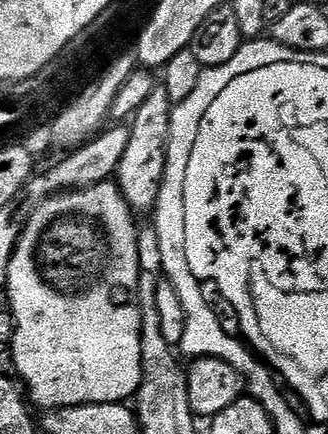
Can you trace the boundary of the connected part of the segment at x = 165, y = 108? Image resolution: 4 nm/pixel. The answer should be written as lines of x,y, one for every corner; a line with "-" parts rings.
150,88
143,107
135,111
128,122
129,138
127,151
119,159
115,172
115,184
121,190
121,196
134,214
145,213
157,203
157,193
165,180
165,160
169,154
169,114
171,102
164,88

